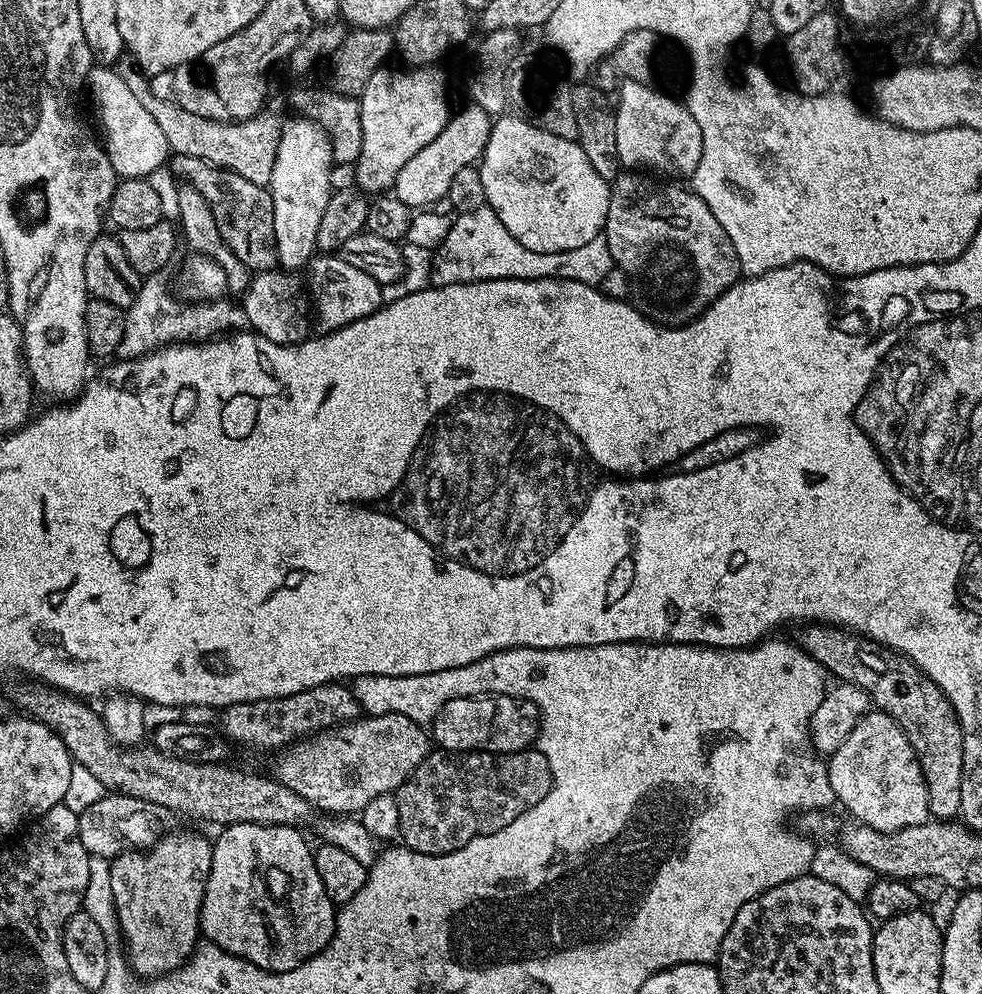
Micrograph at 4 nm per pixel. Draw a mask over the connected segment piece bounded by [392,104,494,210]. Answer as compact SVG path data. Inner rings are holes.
M473 104L466 106L458 113L455 111L449 117L447 126L433 142L418 150L417 154L414 154L398 172L392 192L409 208L422 210L437 205L434 203L438 200L443 201L449 192L451 179L458 174L459 170L471 167L484 155L486 142L489 141L492 133L493 119L481 107Z

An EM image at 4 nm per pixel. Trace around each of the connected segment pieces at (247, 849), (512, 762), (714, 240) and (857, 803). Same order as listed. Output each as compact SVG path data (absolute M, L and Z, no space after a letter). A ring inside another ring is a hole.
M242 822L241 824L230 824L219 829L220 837L215 837L212 845L212 861L210 862L210 878L206 882L206 894L202 898L202 910L200 911L200 930L203 939L210 944L217 944L222 950L230 954L240 956L243 960L250 961L267 972L285 972L294 970L304 960L317 956L330 942L330 938L336 929L337 905L326 894L326 886L322 886L322 878L318 878L318 866L314 855L313 845L304 841L301 829L296 826L262 826Z
M443 750L429 751L428 757L421 762L414 770L414 774L410 774L410 778L406 778L406 782L402 782L402 786L397 788L394 795L398 802L398 822L400 823L399 839L402 841L403 847L414 850L418 854L430 854L431 856L441 856L447 852L458 850L462 846L466 846L466 842L470 842L475 836L493 836L495 832L500 832L510 822L514 822L514 818L518 818L518 814L522 814L530 806L534 806L538 802L542 802L542 798L546 798L546 794L552 788L552 775L550 774L550 766L546 762L544 755L539 750L525 750L523 752L446 752Z
M636 170L621 171L621 176L611 181L610 187L612 193L610 194L610 206L606 214L606 222L604 223L604 231L602 233L604 240L608 243L608 249L612 255L612 263L615 267L622 269L631 280L631 287L634 289L634 306L644 316L650 320L656 321L661 326L679 326L681 324L689 324L691 320L701 316L711 304L723 294L727 288L741 279L742 273L740 270L740 259L734 250L734 246L730 242L730 238L726 234L726 230L722 230L722 226L714 214L710 214L710 208L706 206L706 202L702 202L702 198L698 198L695 192L689 190L687 187L679 188L679 183L664 182L668 184L659 184L659 179L653 178L648 174L641 174Z
M869 710L826 763L835 803L841 804L853 821L879 832L897 832L906 826L928 823L927 784L919 759L898 722L884 712Z

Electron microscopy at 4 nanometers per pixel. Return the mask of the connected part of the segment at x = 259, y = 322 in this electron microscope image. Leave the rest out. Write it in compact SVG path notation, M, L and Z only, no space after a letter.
M288 270L258 272L242 294L242 305L251 331L279 344L300 344L310 336L310 300L305 289Z

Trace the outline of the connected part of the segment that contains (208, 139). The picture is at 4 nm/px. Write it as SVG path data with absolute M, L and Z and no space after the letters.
M135 66L119 69L120 77L126 86L138 96L142 103L165 135L169 149L184 157L202 158L207 164L216 168L224 168L232 173L240 174L254 185L269 187L277 145L282 132L283 119L278 118L284 112L280 99L271 97L259 114L246 120L214 120L199 117L186 110L173 99L158 98L152 90L151 79Z

